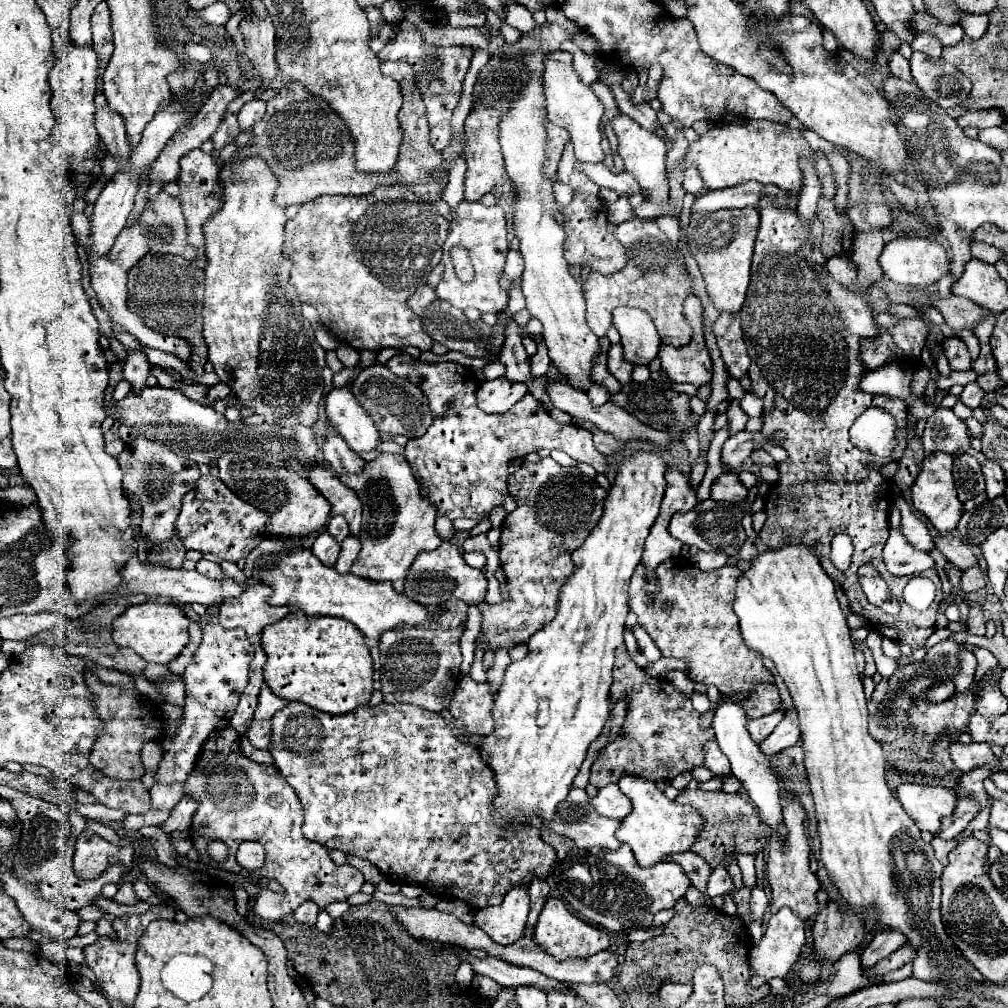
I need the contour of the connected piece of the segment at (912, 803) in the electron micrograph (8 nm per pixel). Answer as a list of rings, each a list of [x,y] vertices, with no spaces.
[[[901,784],[897,788],[897,798],[915,824],[931,834],[939,832],[941,820],[951,816],[957,804],[955,790],[943,786],[933,788],[921,784]]]

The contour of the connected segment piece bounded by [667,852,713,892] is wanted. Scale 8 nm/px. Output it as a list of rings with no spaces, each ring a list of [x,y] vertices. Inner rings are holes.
[[[683,852],[683,854],[675,854],[671,858],[667,858],[669,862],[677,862],[685,868],[685,874],[689,876],[689,880],[693,882],[693,886],[699,890],[699,892],[707,892],[707,880],[713,872],[713,868],[695,852]]]

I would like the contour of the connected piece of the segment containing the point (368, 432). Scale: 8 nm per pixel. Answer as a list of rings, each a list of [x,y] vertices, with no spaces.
[[[349,386],[335,388],[327,396],[327,416],[339,434],[345,438],[351,450],[371,452],[379,446],[379,430],[373,420],[363,412],[355,396],[351,396]]]

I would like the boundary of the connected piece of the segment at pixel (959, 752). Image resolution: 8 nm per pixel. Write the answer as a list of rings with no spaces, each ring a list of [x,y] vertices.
[[[957,742],[957,744],[951,744],[949,754],[951,754],[955,766],[961,772],[969,772],[971,768],[977,768],[977,766],[983,766],[983,764],[989,764],[993,772],[1001,770],[997,758],[993,756],[993,752],[991,752],[991,748],[987,744],[979,744],[979,742],[959,744]]]

